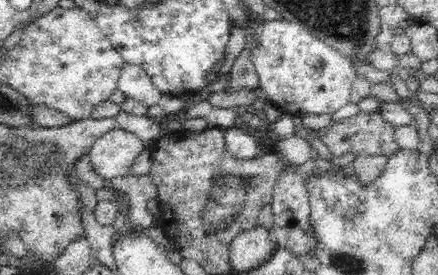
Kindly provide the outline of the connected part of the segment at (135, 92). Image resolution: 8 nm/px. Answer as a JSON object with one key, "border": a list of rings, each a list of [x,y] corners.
{"border":[[[125,63],[117,80],[117,88],[126,97],[134,98],[146,107],[157,106],[164,95],[155,88],[146,70],[136,64]]]}

